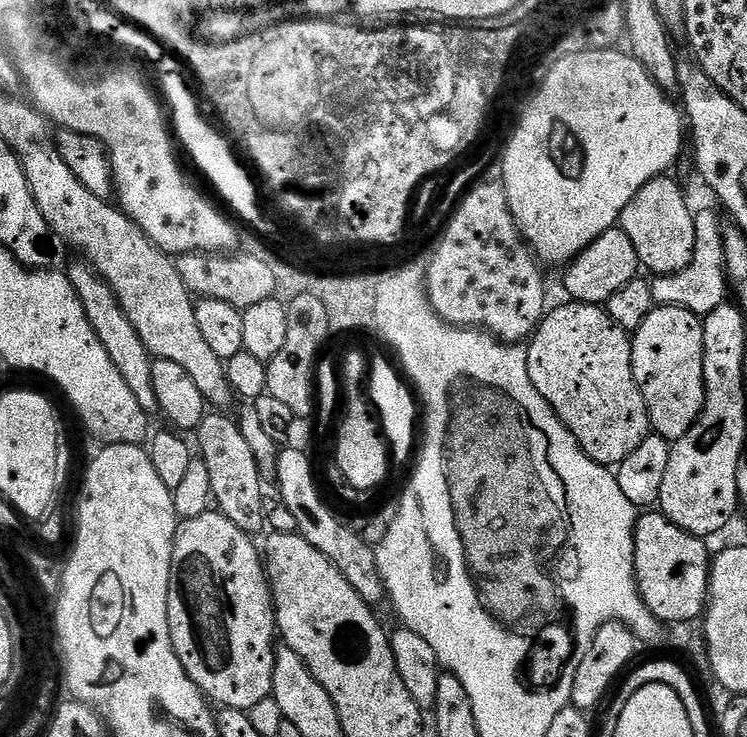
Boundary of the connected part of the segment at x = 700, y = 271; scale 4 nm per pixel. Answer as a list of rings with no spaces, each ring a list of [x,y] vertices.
[[[710,208],[693,215],[695,222],[696,250],[695,258],[689,267],[673,275],[655,277],[651,281],[651,293],[661,307],[690,309],[698,317],[705,317],[709,312],[725,303],[728,296],[727,272],[724,258],[724,235],[721,220]]]

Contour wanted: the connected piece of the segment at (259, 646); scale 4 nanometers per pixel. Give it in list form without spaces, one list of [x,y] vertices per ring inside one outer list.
[[[209,510],[207,512],[203,512],[202,514],[198,514],[198,518],[190,518],[189,520],[183,521],[183,523],[181,523],[179,527],[177,527],[176,537],[174,538],[174,546],[172,547],[172,565],[170,566],[170,590],[168,591],[168,621],[170,622],[170,638],[172,639],[174,650],[178,654],[178,658],[182,662],[182,666],[186,670],[186,674],[196,683],[196,685],[200,687],[200,691],[204,693],[205,697],[207,697],[207,699],[211,701],[213,705],[218,704],[216,706],[219,706],[221,709],[236,709],[240,712],[245,713],[247,713],[250,708],[256,706],[258,702],[261,702],[261,700],[271,697],[272,674],[274,672],[276,658],[274,645],[272,646],[272,643],[274,643],[275,640],[278,640],[278,629],[276,626],[276,609],[272,603],[272,590],[268,583],[266,564],[265,561],[262,559],[261,549],[259,552],[259,550],[256,549],[255,542],[252,540],[255,539],[253,539],[253,537],[249,535],[249,533],[242,531],[242,529],[240,529],[238,526],[234,526],[234,522],[230,522],[230,518],[226,518],[218,510]]]

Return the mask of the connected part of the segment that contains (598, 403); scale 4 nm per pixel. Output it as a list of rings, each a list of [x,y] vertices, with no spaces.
[[[567,303],[551,309],[530,337],[530,382],[594,463],[618,466],[650,434],[646,402],[632,369],[632,342],[601,305]]]

